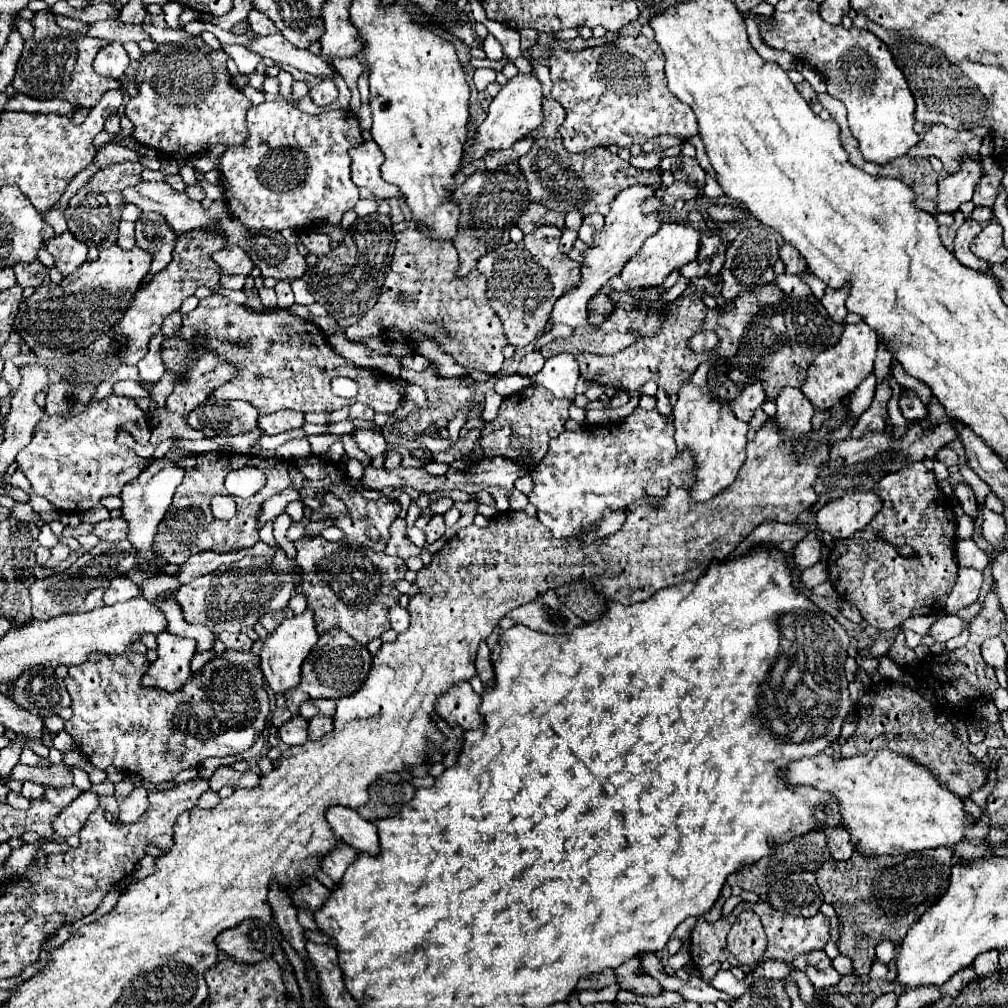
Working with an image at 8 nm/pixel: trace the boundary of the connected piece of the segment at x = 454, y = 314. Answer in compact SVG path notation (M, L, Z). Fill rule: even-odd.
M414 220L394 222L396 250L390 262L390 272L380 288L378 302L356 324L346 328L350 342L360 342L366 336L382 336L384 330L400 330L412 346L418 346L414 336L426 336L450 354L462 368L478 370L488 376L498 376L502 370L506 336L498 316L486 300L486 278L472 270L466 276L456 276L458 252L454 244L436 244L428 236L416 232Z

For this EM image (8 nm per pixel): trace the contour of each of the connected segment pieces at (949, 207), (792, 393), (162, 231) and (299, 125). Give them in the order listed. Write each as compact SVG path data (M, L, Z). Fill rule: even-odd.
M964 160L960 172L938 182L938 212L954 214L958 206L966 200L972 200L974 186L982 176L982 168L978 160Z
M786 386L780 396L776 398L778 412L774 420L784 432L784 440L792 440L796 436L806 434L812 428L812 416L814 416L814 406L812 402L802 394L800 388Z
M160 214L136 220L136 244L140 248L152 248L152 252L156 252L150 272L160 272L160 268L170 264L176 238L176 232L168 222L164 222L164 216Z
M284 98L252 106L248 140L228 148L218 160L230 212L254 232L284 228L304 232L320 222L340 226L344 212L358 202L358 186L350 180L348 150L362 142L358 118L346 110L310 116Z

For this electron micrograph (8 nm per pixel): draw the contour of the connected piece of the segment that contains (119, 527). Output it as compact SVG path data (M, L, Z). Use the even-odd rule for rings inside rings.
M108 518L104 522L98 522L94 526L94 534L100 540L110 540L110 542L120 542L128 538L128 524L124 518Z

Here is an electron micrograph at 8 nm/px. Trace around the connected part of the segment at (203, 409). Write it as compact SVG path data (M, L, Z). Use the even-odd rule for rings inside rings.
M210 396L200 408L190 412L186 422L206 438L220 434L236 436L258 428L258 410L242 400L218 400Z

